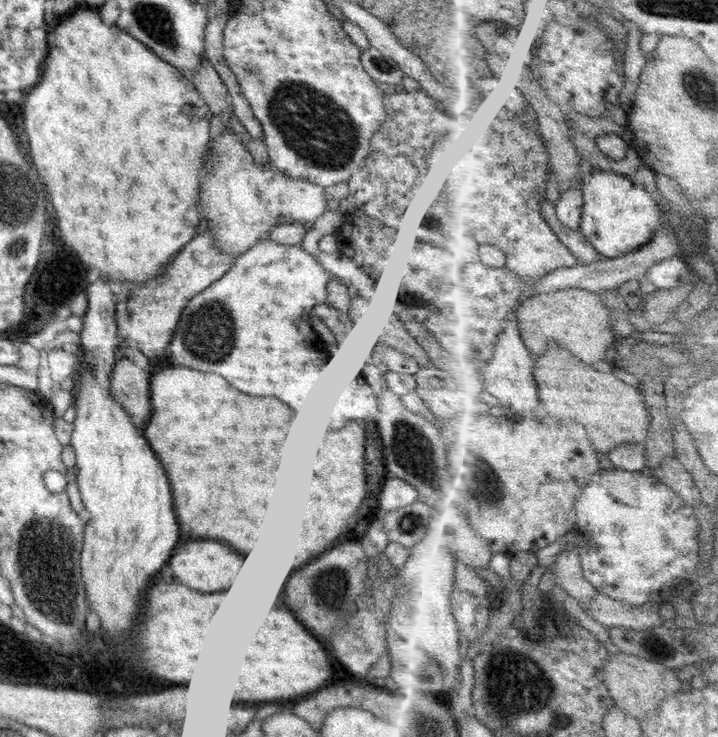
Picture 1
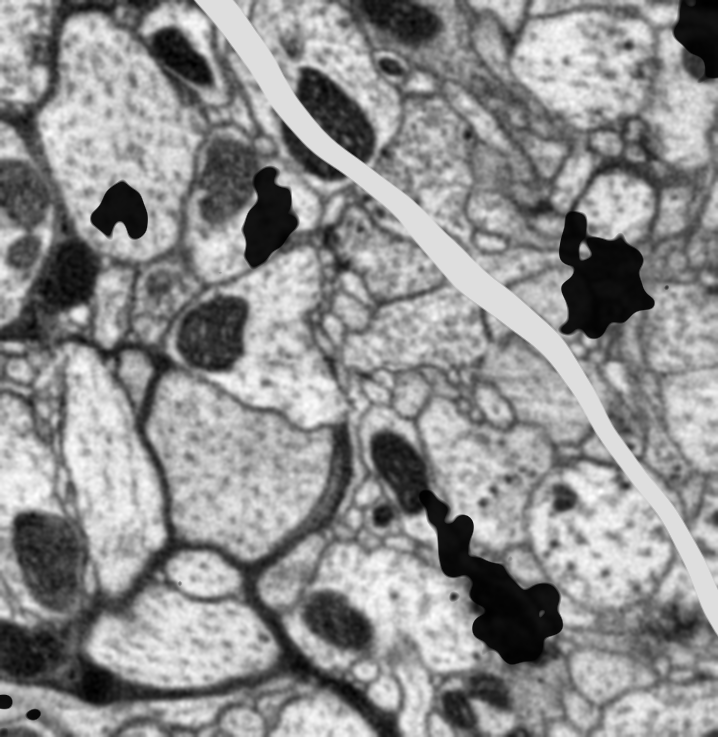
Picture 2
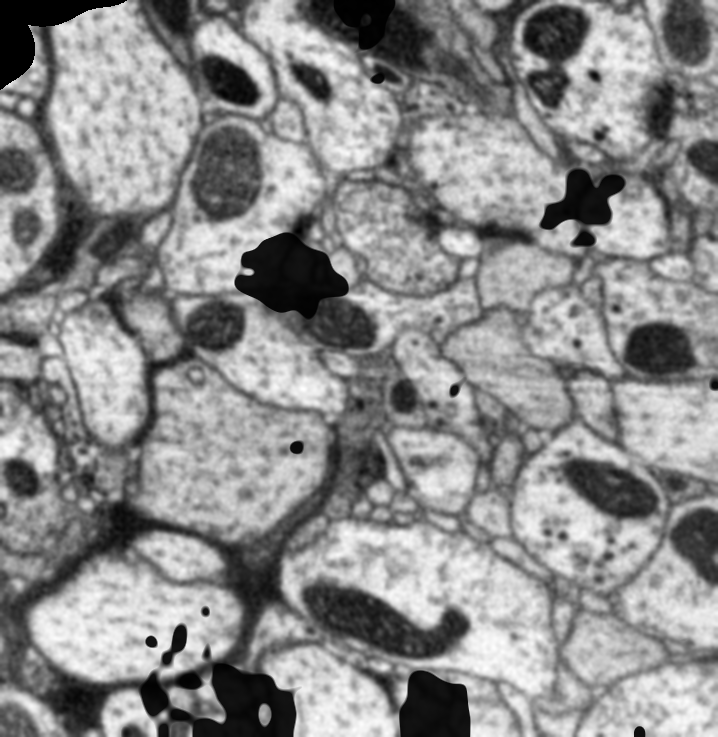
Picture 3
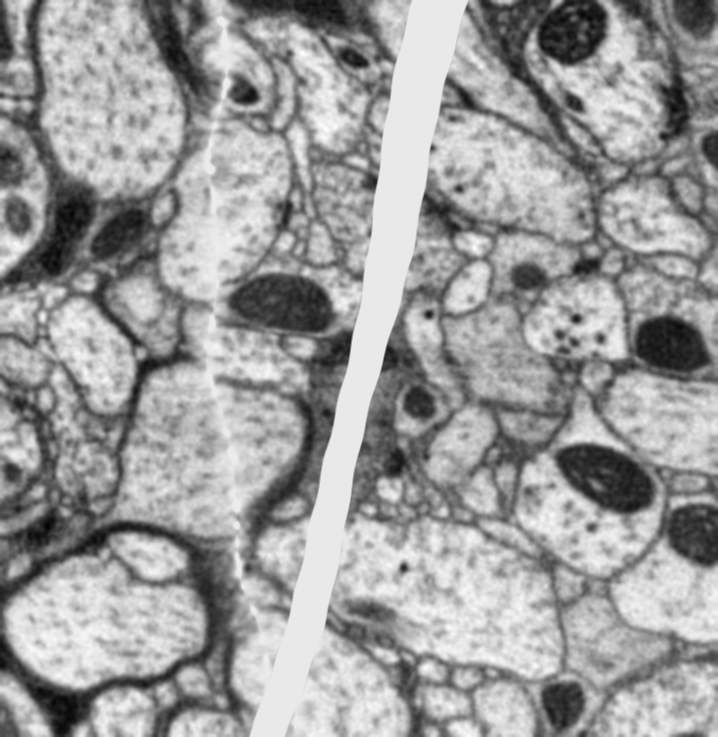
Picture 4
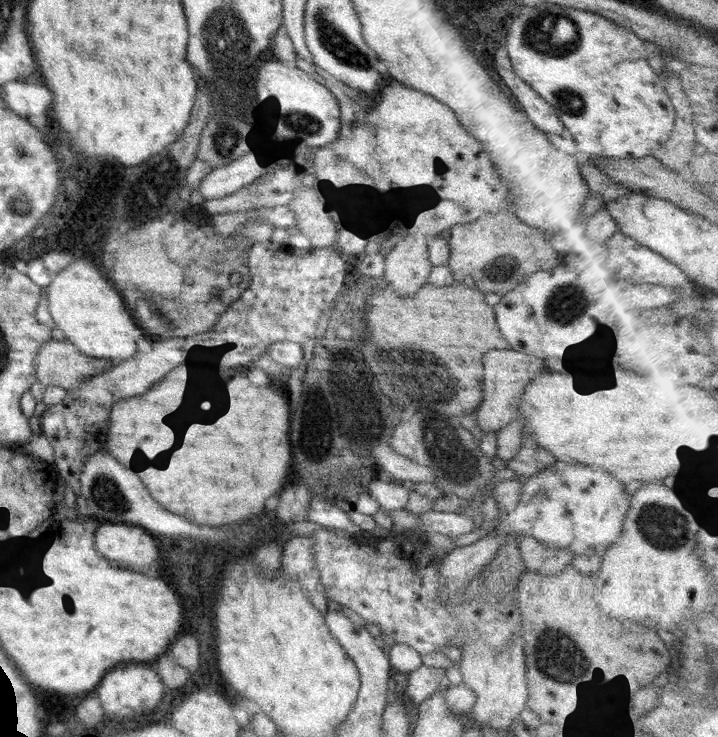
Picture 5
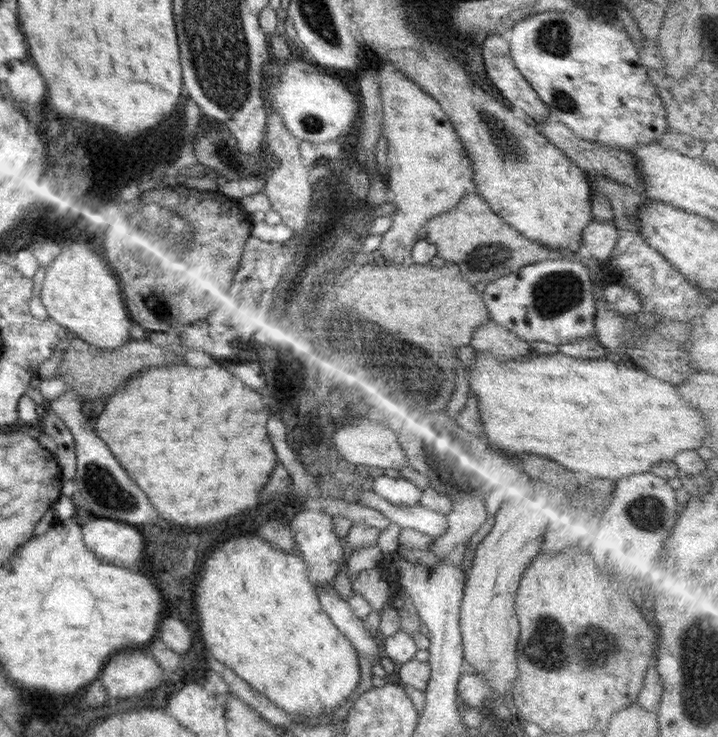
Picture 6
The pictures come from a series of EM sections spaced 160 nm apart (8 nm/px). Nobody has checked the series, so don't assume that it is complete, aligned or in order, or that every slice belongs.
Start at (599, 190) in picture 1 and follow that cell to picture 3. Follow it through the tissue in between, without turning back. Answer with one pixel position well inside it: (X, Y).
(622, 215)

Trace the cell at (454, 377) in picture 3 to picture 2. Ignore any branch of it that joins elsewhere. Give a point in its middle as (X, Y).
(488, 479)

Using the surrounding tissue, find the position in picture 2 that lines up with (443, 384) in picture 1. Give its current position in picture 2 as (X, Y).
(418, 382)

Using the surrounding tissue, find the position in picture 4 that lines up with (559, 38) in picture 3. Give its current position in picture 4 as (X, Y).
(576, 36)

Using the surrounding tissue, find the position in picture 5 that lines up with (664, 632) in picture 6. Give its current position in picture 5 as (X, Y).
(663, 634)

